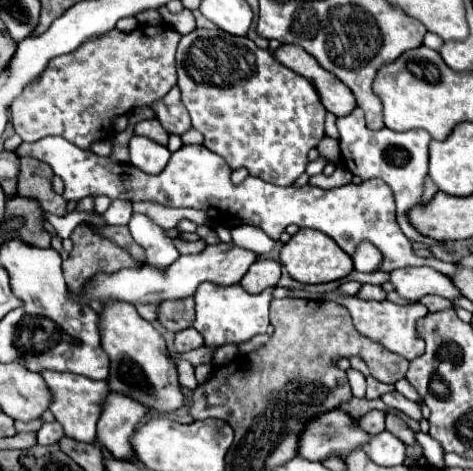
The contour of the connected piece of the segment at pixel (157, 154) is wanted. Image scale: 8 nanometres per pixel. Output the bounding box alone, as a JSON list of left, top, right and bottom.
[129,134,171,174]

